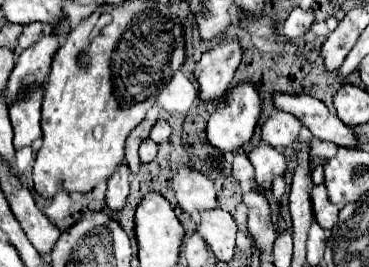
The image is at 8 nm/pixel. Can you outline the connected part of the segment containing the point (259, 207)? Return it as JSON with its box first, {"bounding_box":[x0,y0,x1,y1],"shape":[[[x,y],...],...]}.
{"bounding_box":[242,190,276,250],"shape":[[[248,190],[242,196],[244,204],[248,206],[248,230],[254,236],[260,250],[272,250],[272,242],[276,238],[276,232],[268,228],[270,224],[270,206],[262,192]]]}

